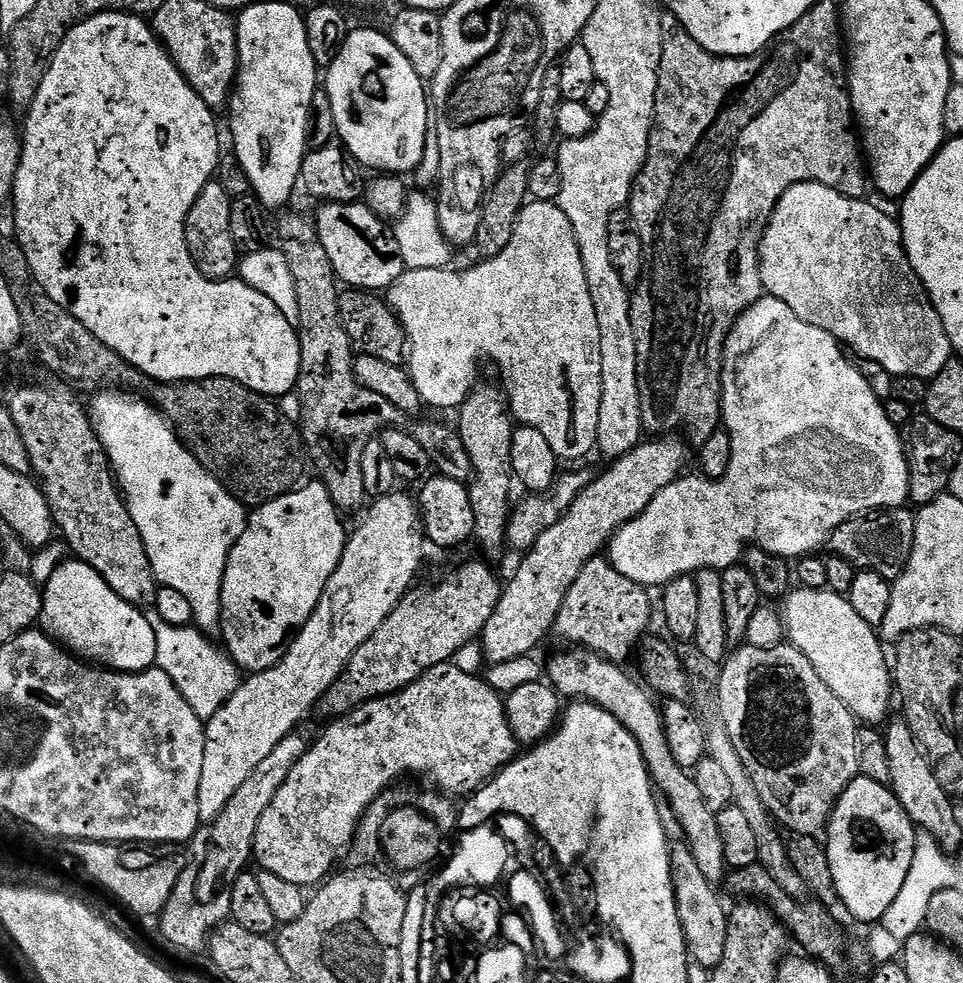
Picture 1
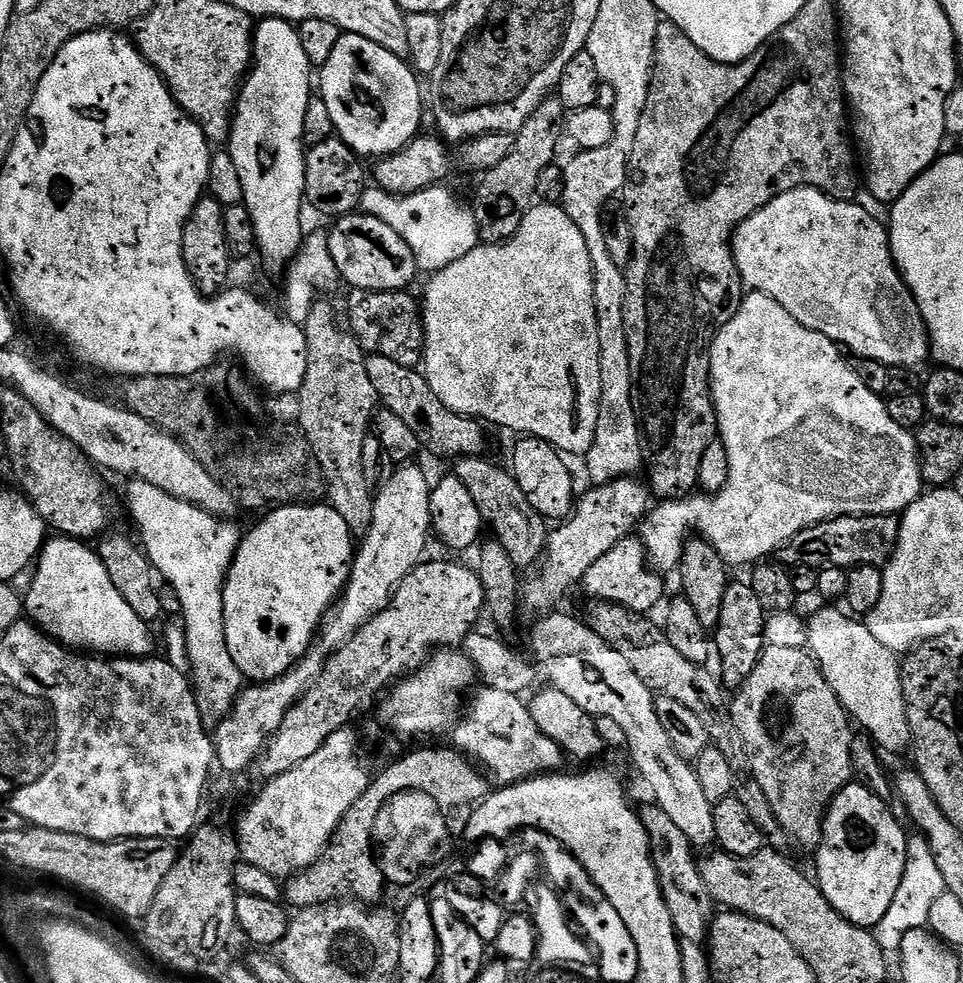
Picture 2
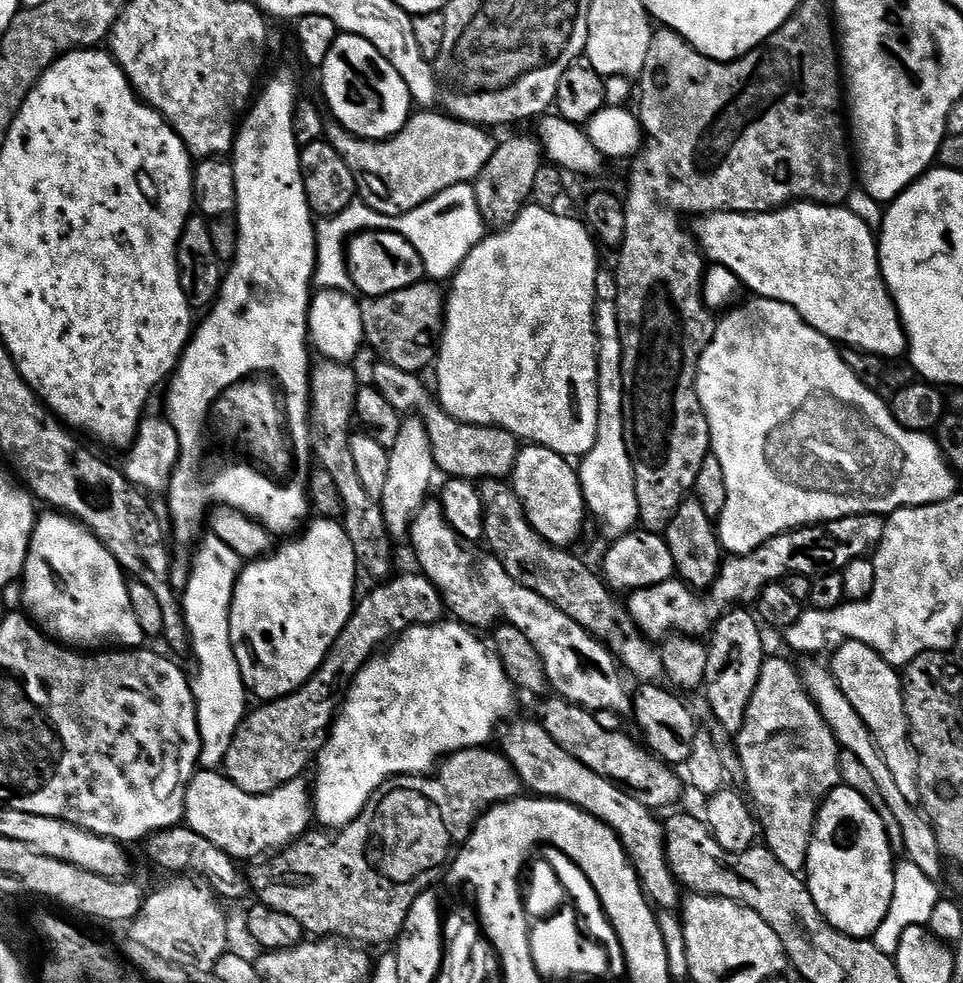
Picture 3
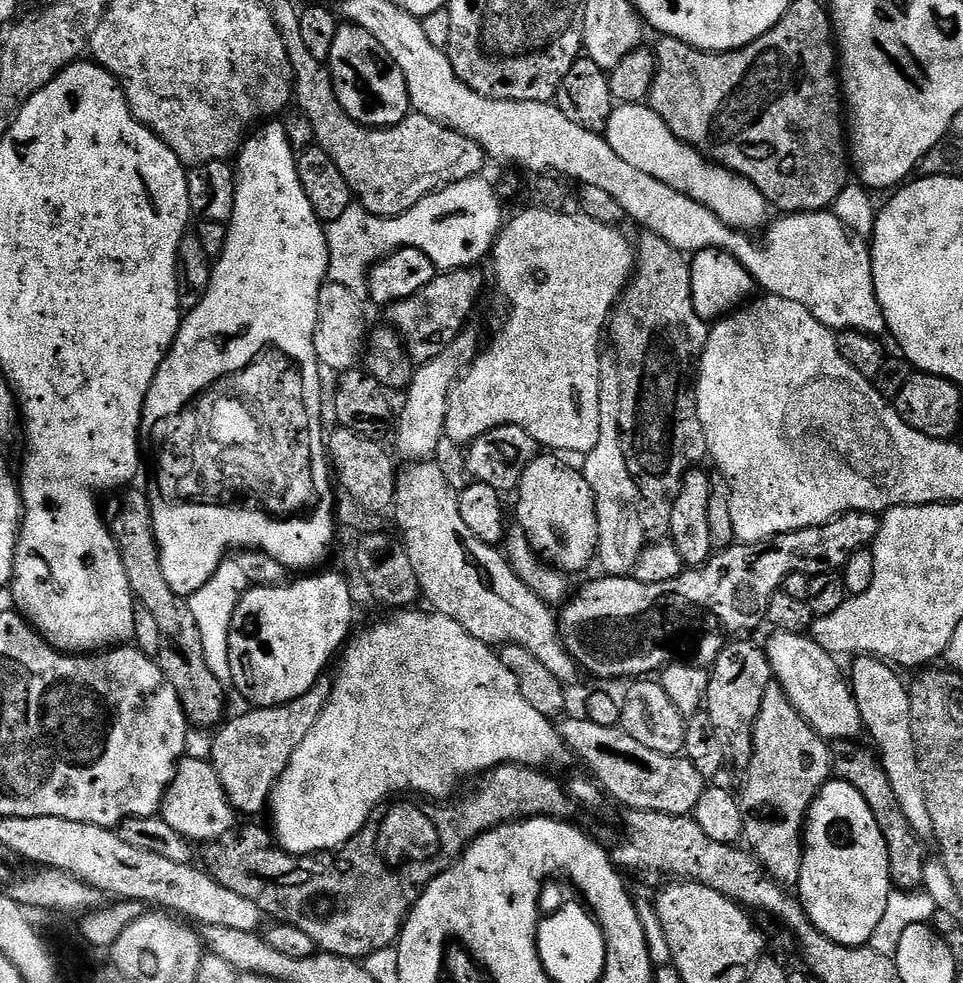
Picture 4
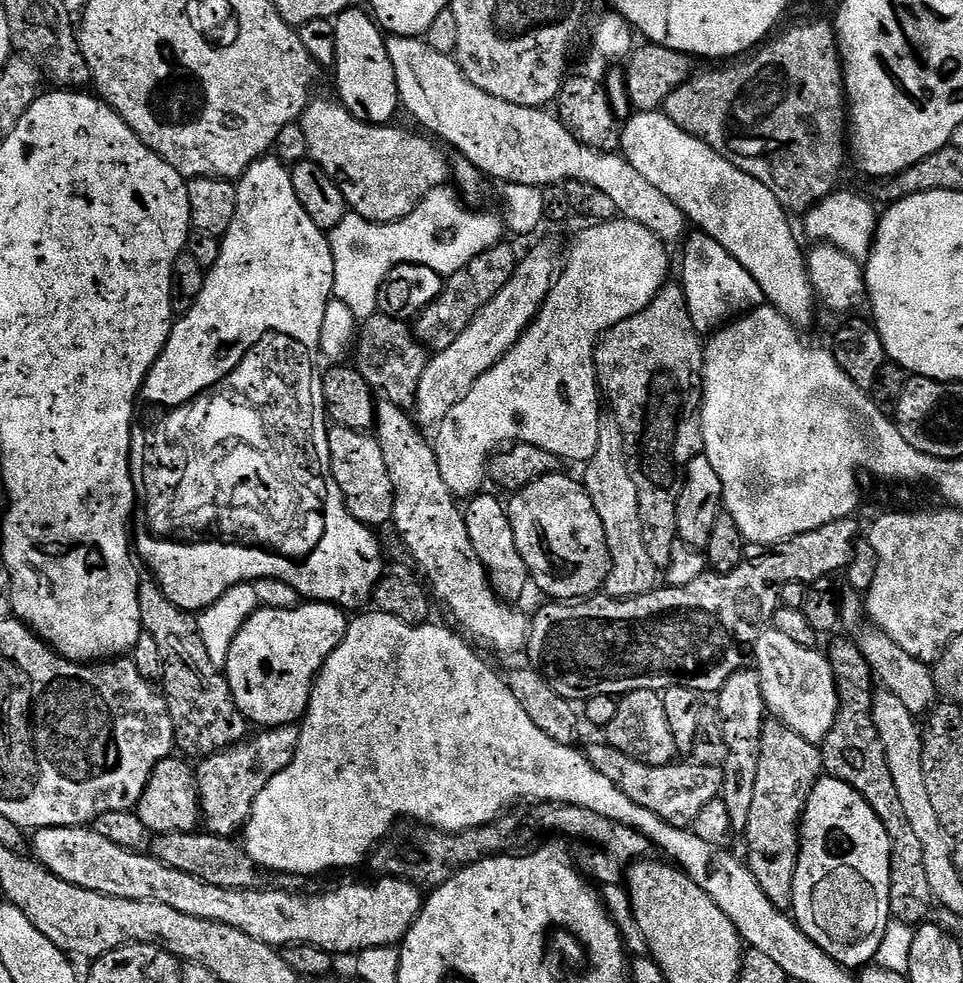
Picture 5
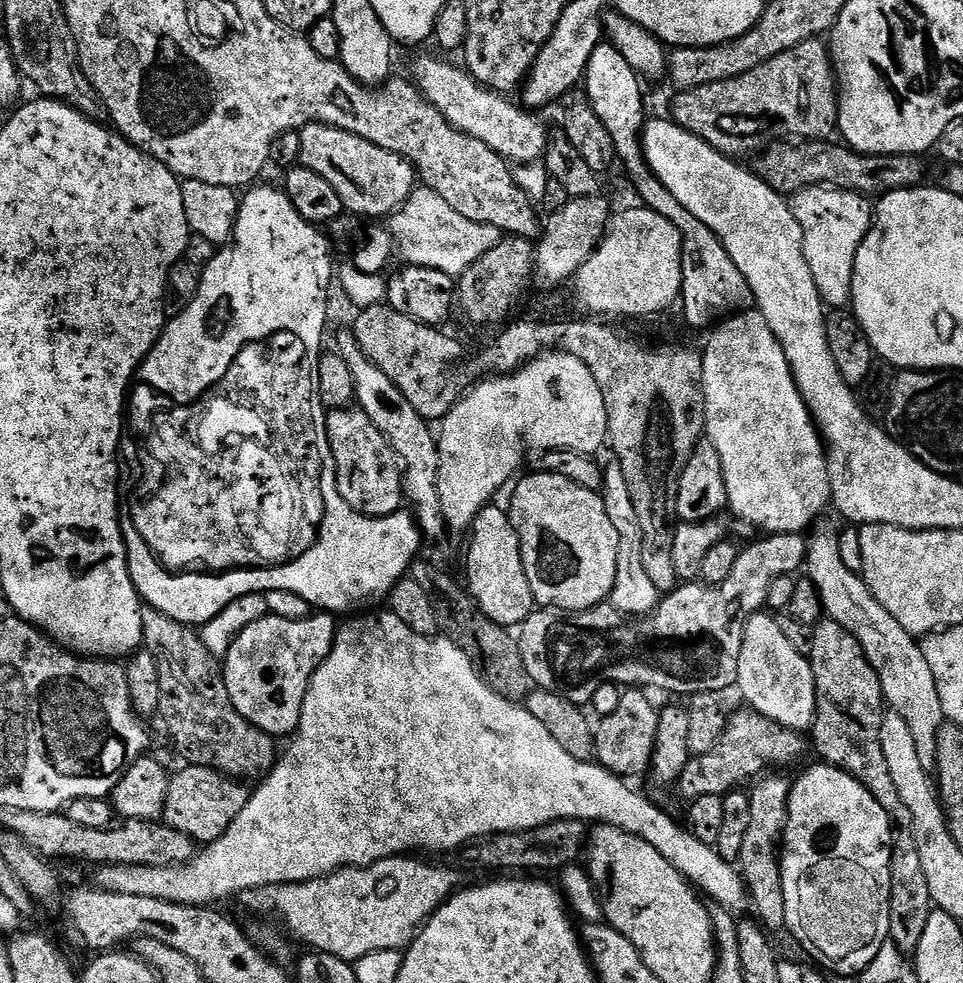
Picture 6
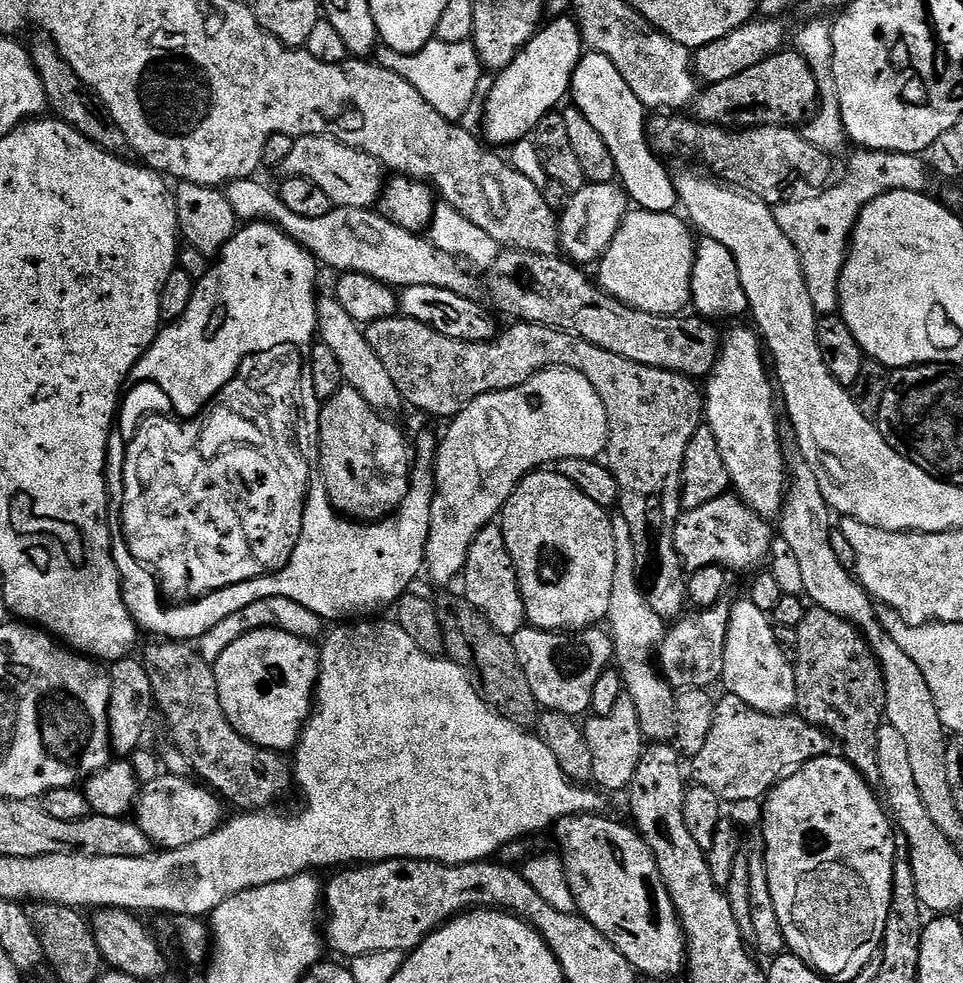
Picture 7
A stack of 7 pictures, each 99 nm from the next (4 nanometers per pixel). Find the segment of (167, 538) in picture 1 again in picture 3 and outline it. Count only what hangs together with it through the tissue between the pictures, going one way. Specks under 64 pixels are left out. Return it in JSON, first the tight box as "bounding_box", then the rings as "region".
{"bounding_box":[182,535,250,772],"region":[[[205,535],[199,544],[200,549],[192,560],[188,585],[185,586],[184,592],[182,588],[182,603],[190,652],[191,655],[196,655],[196,676],[194,672],[190,683],[196,703],[200,735],[199,767],[206,772],[215,772],[223,769],[230,742],[234,742],[241,724],[244,723],[244,717],[250,711],[250,693],[244,684],[238,658],[234,654],[228,621],[234,590],[242,571],[242,561],[240,556],[234,554],[234,550],[230,550],[230,546],[226,546],[226,542],[222,542],[217,536]]]}

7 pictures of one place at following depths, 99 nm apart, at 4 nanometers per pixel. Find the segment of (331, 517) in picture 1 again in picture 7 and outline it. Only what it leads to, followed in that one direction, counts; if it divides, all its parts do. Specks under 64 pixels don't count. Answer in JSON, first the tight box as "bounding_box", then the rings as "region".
{"bounding_box":[214,626,320,754],"region":[[[275,626],[247,632],[234,646],[228,647],[214,665],[218,682],[218,698],[230,722],[250,742],[281,754],[295,749],[304,735],[304,725],[312,714],[316,682],[320,679],[320,648],[313,641],[286,634]]]}

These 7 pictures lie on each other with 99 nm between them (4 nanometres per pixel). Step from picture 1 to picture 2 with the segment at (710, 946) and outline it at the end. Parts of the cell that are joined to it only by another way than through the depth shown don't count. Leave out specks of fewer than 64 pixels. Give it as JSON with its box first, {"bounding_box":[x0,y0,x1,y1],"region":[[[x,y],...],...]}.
{"bounding_box":[639,802,714,945],"region":[[[648,802],[645,808],[639,809],[640,821],[646,826],[648,841],[652,847],[652,861],[660,879],[660,889],[670,910],[670,918],[676,927],[676,934],[686,944],[703,945],[708,938],[708,929],[714,919],[714,901],[702,882],[698,856],[695,856],[694,845],[678,830],[678,825],[666,815],[654,802]]]}

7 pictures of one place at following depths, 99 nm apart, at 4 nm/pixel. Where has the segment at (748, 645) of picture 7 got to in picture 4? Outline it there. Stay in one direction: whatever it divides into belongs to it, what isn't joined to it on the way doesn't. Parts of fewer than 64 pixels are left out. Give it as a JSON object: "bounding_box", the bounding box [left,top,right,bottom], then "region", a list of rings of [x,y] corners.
{"bounding_box":[766,631,865,742],"region":[[[773,631],[772,637],[766,643],[766,653],[769,666],[772,668],[772,674],[775,683],[779,684],[781,690],[790,698],[790,702],[810,722],[810,726],[821,736],[822,739],[829,742],[839,742],[841,740],[855,741],[859,732],[865,731],[862,722],[862,714],[858,710],[856,700],[852,696],[852,690],[849,681],[840,673],[837,657],[831,656],[818,642],[813,640],[811,635],[805,634],[786,634],[785,632]]]}

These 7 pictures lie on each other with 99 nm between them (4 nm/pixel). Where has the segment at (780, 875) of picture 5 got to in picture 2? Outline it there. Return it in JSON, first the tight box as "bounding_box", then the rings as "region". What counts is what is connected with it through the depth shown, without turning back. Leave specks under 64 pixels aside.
{"bounding_box":[730,646,854,850],"region":[[[783,646],[765,647],[757,660],[757,665],[754,666],[754,670],[751,670],[750,676],[746,678],[744,684],[735,689],[734,694],[736,697],[733,695],[730,700],[732,717],[734,718],[734,726],[738,726],[738,734],[742,734],[742,742],[748,755],[748,767],[752,769],[752,777],[758,782],[758,786],[762,786],[778,822],[788,832],[789,837],[795,843],[797,840],[802,847],[809,848],[809,850],[819,848],[820,835],[824,833],[824,818],[828,811],[828,805],[854,776],[852,770],[852,742],[854,739],[852,728],[854,729],[854,724],[847,710],[842,706],[842,702],[838,702],[838,694],[834,694],[834,690],[830,690],[830,682],[826,682],[822,670],[817,666],[816,657],[812,655],[811,651],[804,648],[789,650]]]}

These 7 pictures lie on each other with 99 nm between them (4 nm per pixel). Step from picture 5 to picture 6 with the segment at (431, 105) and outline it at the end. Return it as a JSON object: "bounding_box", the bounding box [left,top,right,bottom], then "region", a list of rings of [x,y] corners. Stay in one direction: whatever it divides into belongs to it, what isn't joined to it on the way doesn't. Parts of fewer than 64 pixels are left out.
{"bounding_box":[414,56,550,165],"region":[[[428,56],[417,62],[414,83],[420,95],[433,104],[459,132],[478,138],[478,142],[486,142],[490,150],[513,165],[531,164],[543,157],[550,132],[544,129],[543,122],[536,117],[539,115],[525,110],[519,103],[511,104],[508,101],[511,99],[485,88],[473,80],[463,67],[455,68],[444,60]]]}

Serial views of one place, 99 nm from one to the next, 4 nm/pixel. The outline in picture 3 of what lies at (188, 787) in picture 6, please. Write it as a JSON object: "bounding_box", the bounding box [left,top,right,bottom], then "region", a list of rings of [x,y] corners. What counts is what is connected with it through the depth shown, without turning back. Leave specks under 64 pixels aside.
{"bounding_box":[222,572,446,796],"region":[[[418,572],[398,576],[381,583],[384,585],[357,603],[343,634],[328,651],[324,665],[298,691],[281,700],[261,703],[256,706],[260,708],[253,707],[244,717],[234,742],[230,742],[222,769],[223,775],[234,782],[238,790],[262,796],[286,786],[292,780],[301,779],[304,771],[313,767],[348,688],[362,666],[407,629],[420,624],[439,623],[443,619],[442,614],[446,610],[443,596],[432,582]]]}

